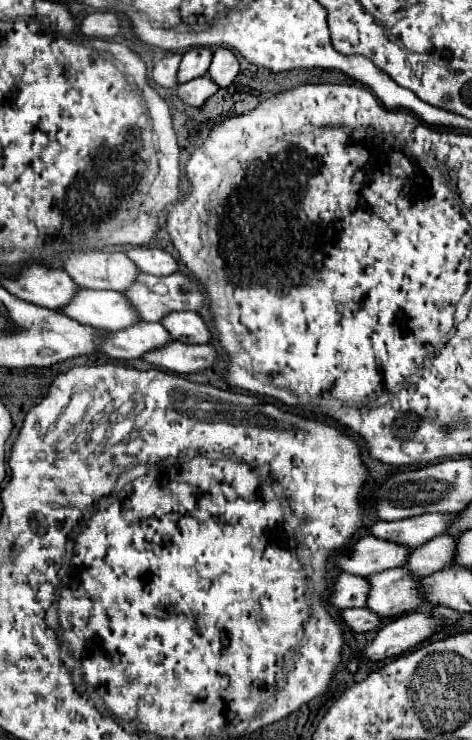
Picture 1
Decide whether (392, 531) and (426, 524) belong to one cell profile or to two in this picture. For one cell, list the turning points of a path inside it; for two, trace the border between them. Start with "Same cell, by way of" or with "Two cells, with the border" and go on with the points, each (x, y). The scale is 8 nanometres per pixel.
Same cell, by way of (410, 531)

